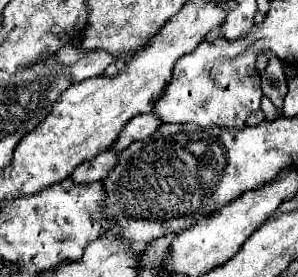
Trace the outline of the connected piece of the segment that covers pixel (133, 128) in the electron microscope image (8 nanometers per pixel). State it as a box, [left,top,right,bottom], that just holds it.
[110,113,160,153]

